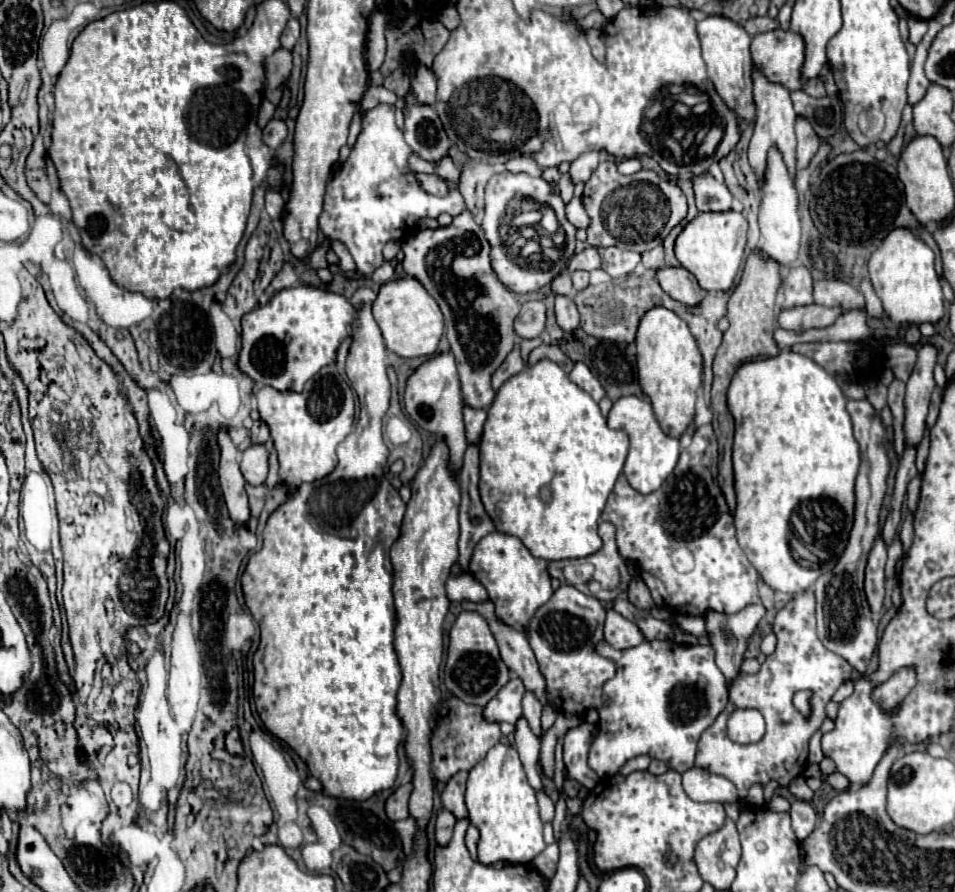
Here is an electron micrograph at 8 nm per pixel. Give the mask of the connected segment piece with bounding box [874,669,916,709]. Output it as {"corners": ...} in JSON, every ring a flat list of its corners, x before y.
{"corners":[[906,669,904,681,894,681,894,683,882,685,882,689,878,689,878,693,874,693,874,697,878,697,878,703,884,709,894,709,894,705,898,705,898,701,902,701,902,697,906,697,906,693,910,693,910,689,914,685,916,685,914,669]]}

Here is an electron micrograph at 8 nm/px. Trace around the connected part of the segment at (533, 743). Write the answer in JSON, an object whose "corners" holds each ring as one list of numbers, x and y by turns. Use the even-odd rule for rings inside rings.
{"corners":[[524,717,518,719,516,723,516,749,520,753,520,761,524,765,524,771,528,775,530,785,540,791,542,781,540,781,540,771,538,771,538,761,540,761,540,741,530,733,530,727]]}

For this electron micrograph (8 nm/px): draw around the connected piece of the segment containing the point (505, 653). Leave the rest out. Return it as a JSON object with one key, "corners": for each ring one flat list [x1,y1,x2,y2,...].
{"corners":[[490,601,478,605,478,603,466,603,464,609,472,609,478,611,486,617,492,635,498,641,500,653,502,653,502,661,506,661,506,665,510,667,510,671,514,671,526,685,526,689,530,693,536,695,536,699,542,705,550,703,550,695,548,695,548,687,546,687,546,679,540,673,538,661,534,657,534,651,530,649,528,639,518,633,516,629,506,629,506,625,498,623,494,617,494,607]]}

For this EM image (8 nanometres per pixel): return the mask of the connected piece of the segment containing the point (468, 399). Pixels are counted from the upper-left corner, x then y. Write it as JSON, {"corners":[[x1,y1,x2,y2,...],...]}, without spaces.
{"corners":[[464,209,446,227,412,233,402,243,402,251,406,255,402,261,404,271,422,281,444,313,446,337,456,357,464,403,476,409,490,407,494,401,490,377,514,347,516,333,512,325,520,303,494,273,490,265,490,243,482,227,474,221,474,215]]}

